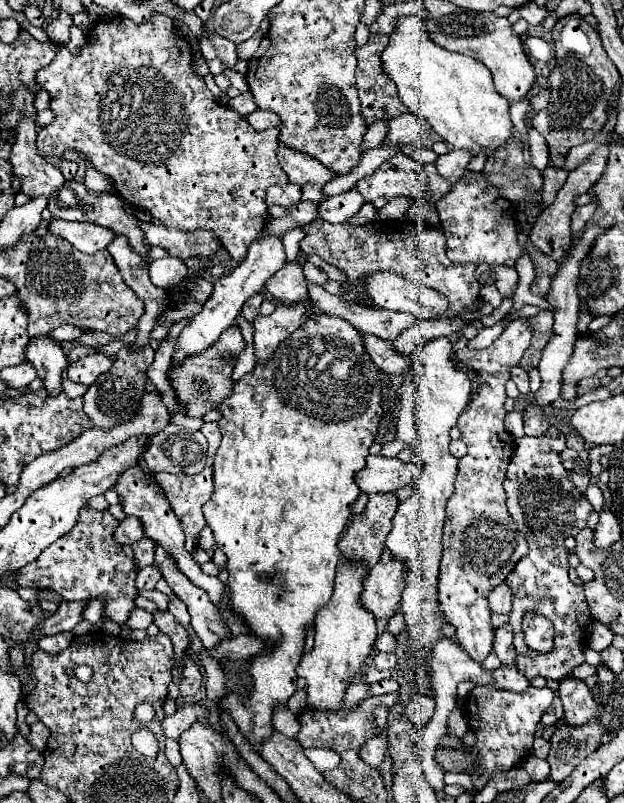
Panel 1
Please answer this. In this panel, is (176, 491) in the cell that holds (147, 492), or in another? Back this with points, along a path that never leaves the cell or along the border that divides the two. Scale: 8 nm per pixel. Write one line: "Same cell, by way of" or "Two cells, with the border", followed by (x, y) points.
Two cells, with the border (153, 475), (156, 484), (166, 494), (173, 513), (181, 522), (186, 537), (184, 544), (186, 550), (192, 552)

